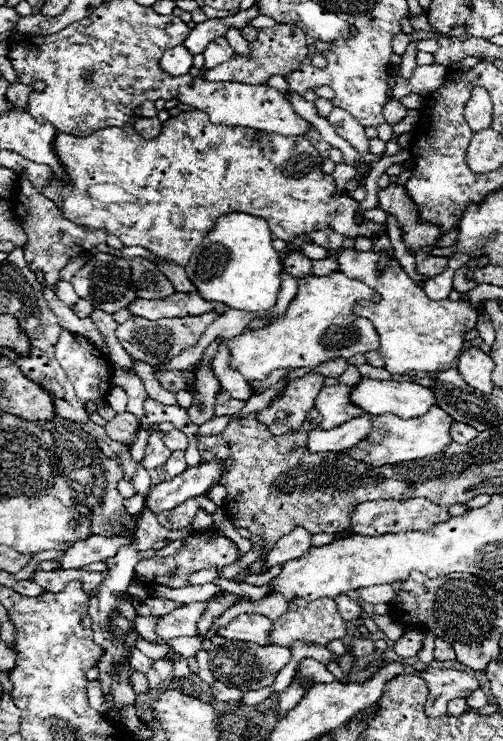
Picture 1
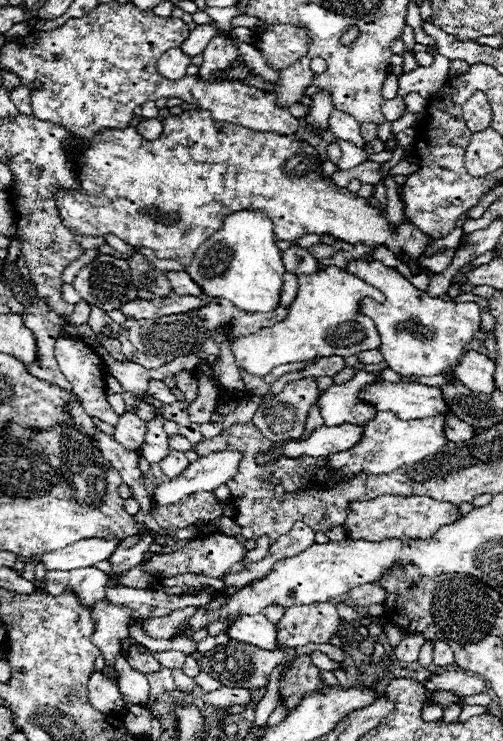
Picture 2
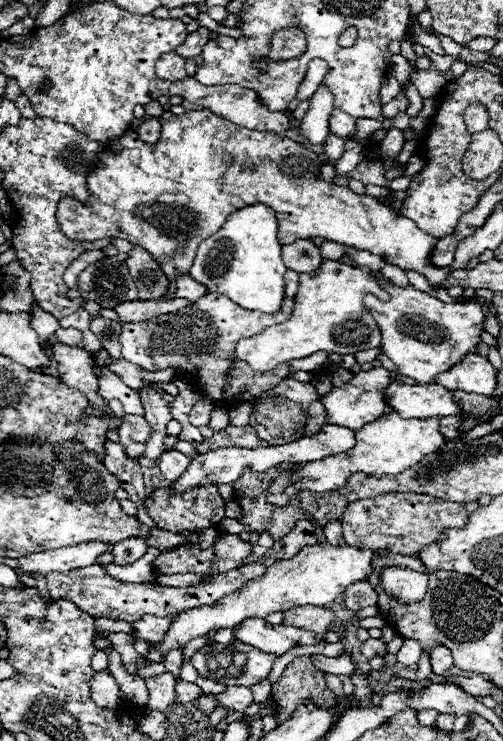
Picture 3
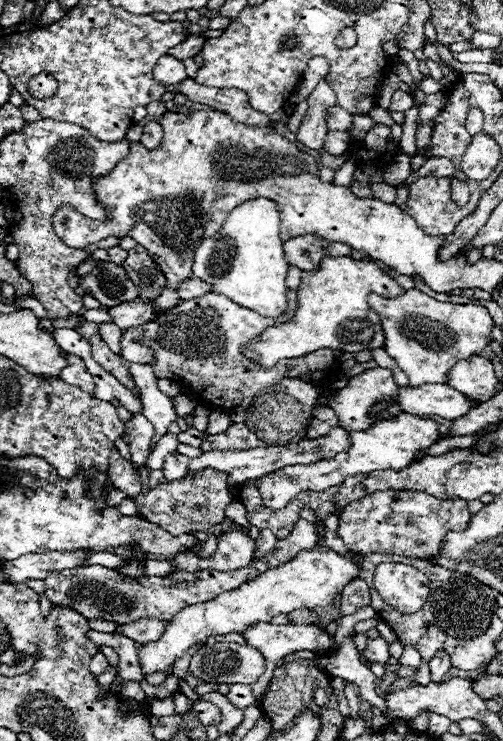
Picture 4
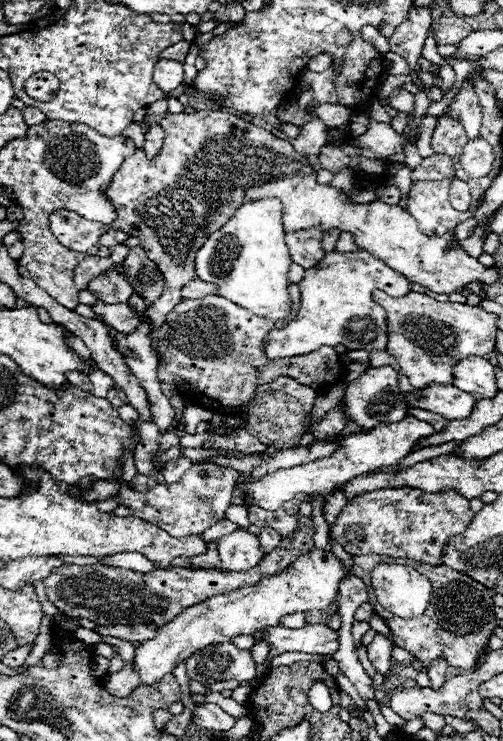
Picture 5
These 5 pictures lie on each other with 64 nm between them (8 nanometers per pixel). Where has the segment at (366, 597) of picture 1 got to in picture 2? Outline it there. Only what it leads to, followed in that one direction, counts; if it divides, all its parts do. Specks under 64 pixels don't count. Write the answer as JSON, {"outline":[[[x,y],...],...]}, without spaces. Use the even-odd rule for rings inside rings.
{"outline":[[[362,584],[362,586],[352,588],[348,592],[348,596],[350,596],[354,606],[364,608],[364,606],[370,606],[370,604],[380,604],[386,598],[386,590],[376,586],[376,584]]]}

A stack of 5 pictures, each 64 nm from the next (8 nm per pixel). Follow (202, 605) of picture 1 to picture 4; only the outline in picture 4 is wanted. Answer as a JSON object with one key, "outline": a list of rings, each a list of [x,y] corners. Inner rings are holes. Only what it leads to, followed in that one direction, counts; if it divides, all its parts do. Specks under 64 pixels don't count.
{"outline":[[[142,618],[142,622],[132,622],[130,626],[118,626],[114,634],[122,634],[134,642],[146,644],[146,642],[158,640],[164,628],[166,628],[166,622],[158,622],[156,618]]]}

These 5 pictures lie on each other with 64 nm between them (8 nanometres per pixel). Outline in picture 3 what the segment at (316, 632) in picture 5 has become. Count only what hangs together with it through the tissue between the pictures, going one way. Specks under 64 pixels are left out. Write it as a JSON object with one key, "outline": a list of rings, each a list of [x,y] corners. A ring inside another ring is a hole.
{"outline":[[[248,618],[242,626],[234,628],[234,634],[244,644],[274,656],[282,656],[296,646],[312,646],[326,642],[326,640],[316,640],[316,634],[310,634],[308,630],[286,628],[284,624],[274,626],[262,618]],[[268,678],[263,680],[261,683],[252,685],[250,689],[252,690],[254,702],[256,703],[264,702],[271,694],[271,684]]]}

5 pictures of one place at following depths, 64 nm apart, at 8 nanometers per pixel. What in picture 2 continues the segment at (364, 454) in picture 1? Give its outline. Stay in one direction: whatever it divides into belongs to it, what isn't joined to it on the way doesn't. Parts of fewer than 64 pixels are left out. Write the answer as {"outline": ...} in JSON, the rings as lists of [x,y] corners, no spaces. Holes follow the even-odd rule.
{"outline":[[[378,412],[372,422],[368,422],[362,430],[362,442],[358,446],[342,452],[330,454],[328,470],[334,472],[340,480],[354,478],[358,472],[366,474],[390,474],[400,466],[420,462],[428,454],[436,454],[442,446],[448,444],[444,436],[444,414],[432,418],[418,418],[414,422],[402,422],[396,414],[382,414]]]}

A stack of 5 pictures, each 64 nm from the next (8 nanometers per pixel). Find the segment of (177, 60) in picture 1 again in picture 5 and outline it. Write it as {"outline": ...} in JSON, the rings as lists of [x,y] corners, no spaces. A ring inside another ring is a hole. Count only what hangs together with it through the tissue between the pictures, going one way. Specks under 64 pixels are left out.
{"outline":[[[160,60],[154,66],[154,82],[160,90],[164,90],[164,96],[168,96],[172,90],[184,84],[184,70],[182,64],[176,60]]]}

